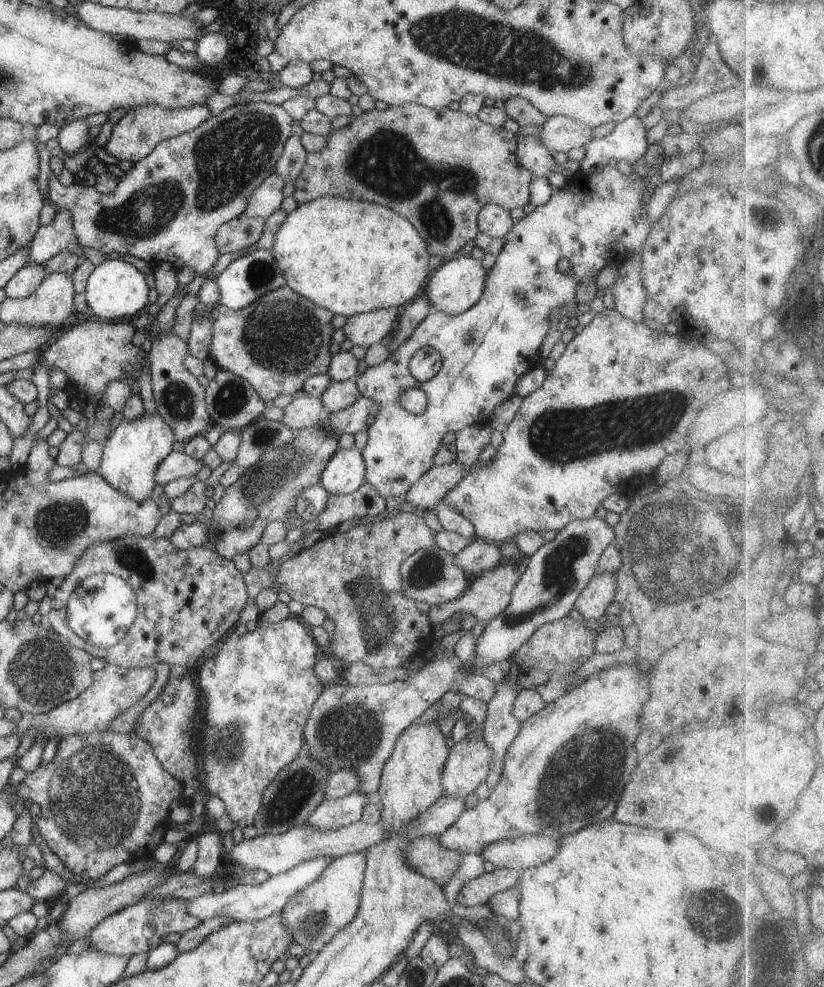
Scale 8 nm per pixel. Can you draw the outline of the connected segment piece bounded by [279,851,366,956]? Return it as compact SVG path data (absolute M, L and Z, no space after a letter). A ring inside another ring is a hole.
M365 852L335 858L315 881L292 895L279 913L293 942L303 946L310 956L318 954L357 915L366 868Z

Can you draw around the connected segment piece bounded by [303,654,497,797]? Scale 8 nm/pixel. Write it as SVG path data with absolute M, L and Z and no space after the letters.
M455 654L431 658L419 669L408 669L403 679L385 685L350 685L339 680L320 693L304 725L303 735L310 754L322 761L331 772L339 768L352 769L361 780L358 791L376 797L384 765L393 753L398 737L430 708L430 704L441 699L450 689L489 703L497 692L497 684L482 675L470 675L465 662Z

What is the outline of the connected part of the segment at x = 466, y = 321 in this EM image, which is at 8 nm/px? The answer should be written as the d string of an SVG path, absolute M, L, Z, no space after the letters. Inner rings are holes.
M615 165L606 166L602 172L598 172L598 174L586 174L579 170L564 188L554 189L554 194L552 194L544 204L535 206L535 210L532 213L527 214L524 218L519 220L519 222L512 225L512 228L510 228L505 236L505 243L502 250L496 255L494 266L487 272L488 274L486 275L482 296L474 303L474 306L471 306L466 312L456 316L450 316L445 312L435 310L433 313L430 313L430 316L422 320L418 328L415 328L413 335L410 336L408 340L405 340L385 361L373 367L367 367L363 374L356 375L354 380L362 396L371 398L379 404L378 414L367 430L367 443L364 445L364 448L361 448L361 453L365 462L363 483L377 489L378 494L381 494L385 499L388 498L388 496L393 496L398 501L403 500L405 494L412 488L412 485L420 476L430 467L434 466L434 454L436 454L438 446L442 444L442 438L444 438L445 434L448 434L448 432L458 432L472 425L485 424L489 420L492 411L494 411L501 402L507 401L515 394L514 389L518 382L518 378L525 372L528 372L530 368L534 368L540 359L542 340L544 340L544 337L548 334L548 330L550 330L550 326L552 326L552 324L550 324L550 318L552 318L554 310L558 310L562 304L572 304L572 302L575 302L576 286L578 286L580 279L594 278L605 266L610 266L610 264L614 263L618 267L624 257L641 252L645 238L648 238L648 233L651 229L651 223L646 213L647 204L644 204L644 196L642 196L644 190L646 190L646 186L648 186L648 182L650 182L654 188L662 186L662 180L660 180L660 173L658 170L652 168L652 170L648 171L647 177L641 177L634 172L624 174L622 171L619 171ZM562 258L566 258L568 264L570 264L570 272L568 272L568 274L562 274L562 272L558 270L558 261L562 260ZM424 347L438 350L438 352L443 355L443 363L441 369L434 378L426 382L420 382L410 374L409 362L414 356L414 353ZM406 389L420 389L426 393L427 406L423 408L424 411L414 414L400 406L400 393Z

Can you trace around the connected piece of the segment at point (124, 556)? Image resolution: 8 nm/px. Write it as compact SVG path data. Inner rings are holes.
M153 534L145 537L124 535L113 541L91 545L78 559L71 573L56 588L56 592L51 598L52 611L64 614L64 618L60 622L49 620L52 622L50 630L55 633L68 632L68 634L72 634L73 630L67 625L68 596L75 591L82 580L94 573L114 575L128 581L137 596L137 613L126 636L114 646L99 648L90 645L90 648L82 646L81 649L88 652L92 658L103 658L108 665L124 668L149 667L150 665L156 667L157 662L166 662L169 665L178 665L191 670L191 667L197 664L208 648L212 648L212 645L236 628L238 614L244 610L249 598L243 579L244 574L239 571L233 561L217 556L213 550L198 546L186 551L179 551L173 547L169 539L161 539Z

